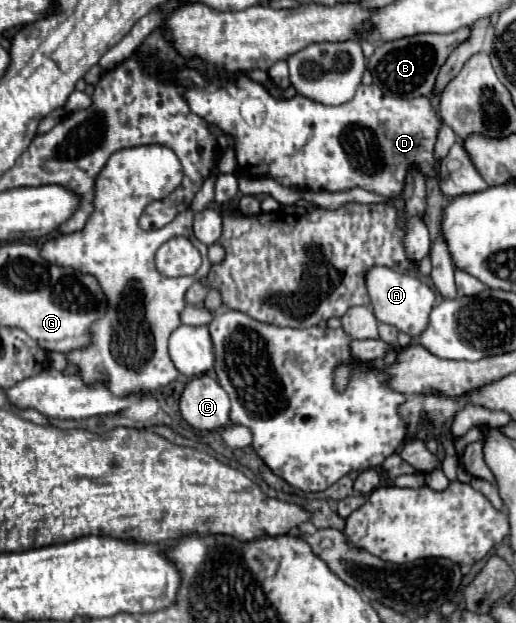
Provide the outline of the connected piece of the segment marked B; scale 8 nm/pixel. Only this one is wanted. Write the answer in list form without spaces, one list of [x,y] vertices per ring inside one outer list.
[[[461,27],[459,31],[447,35],[425,33],[425,35],[413,35],[413,37],[381,43],[375,49],[375,53],[369,57],[369,71],[373,75],[373,83],[381,87],[385,95],[393,95],[393,97],[413,99],[417,95],[431,95],[441,65],[447,61],[447,57],[455,47],[459,47],[465,39],[469,39],[469,31],[471,27]]]

